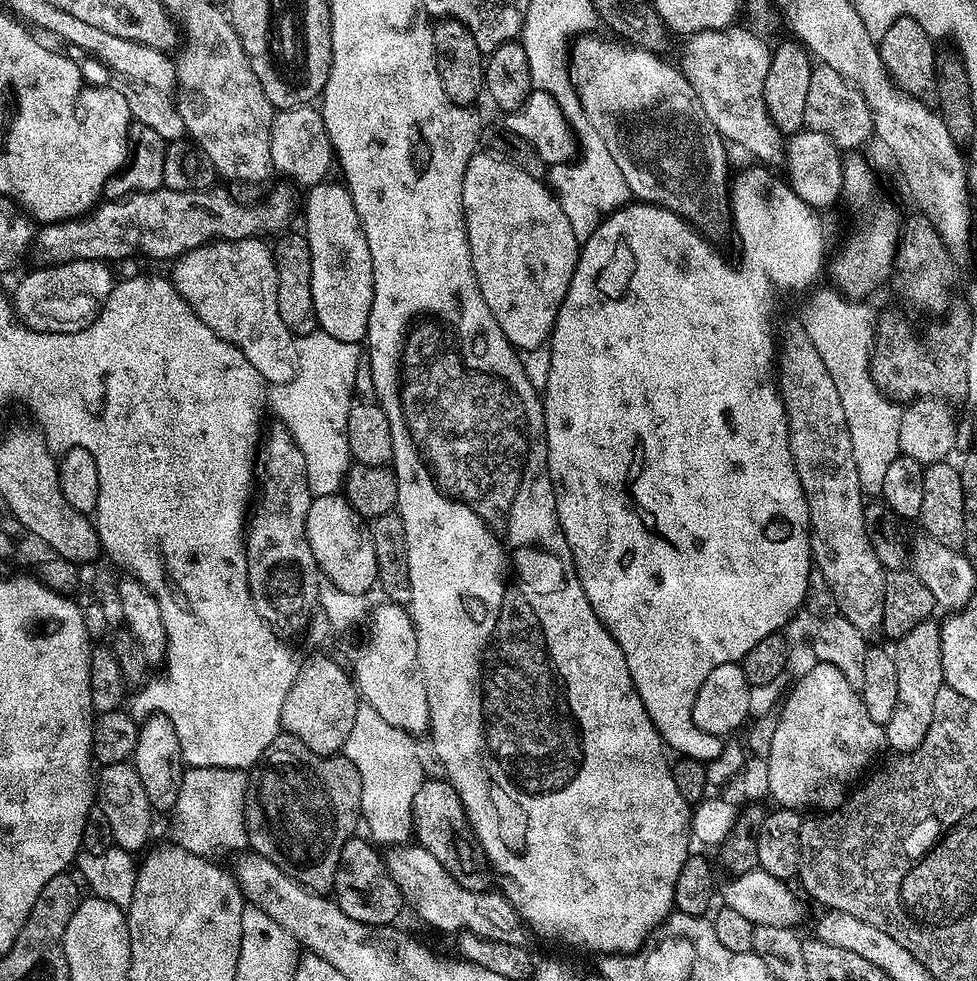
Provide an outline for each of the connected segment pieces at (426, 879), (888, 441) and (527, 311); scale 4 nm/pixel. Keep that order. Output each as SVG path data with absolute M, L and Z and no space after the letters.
M415 842L389 847L383 857L390 878L394 878L398 890L404 895L405 905L409 909L412 907L430 927L453 934L469 932L494 942L525 943L526 925L511 902L499 891L475 892L458 886L446 866L442 866L442 862L438 862L430 850L421 848Z
M832 286L819 288L811 293L813 296L804 308L802 327L810 342L814 342L814 350L818 350L826 370L830 370L830 378L834 378L854 446L854 466L858 466L860 485L869 497L876 498L880 496L882 477L890 462L901 455L898 426L902 411L897 401L888 399L878 390L870 374L878 316L863 299L849 298Z
M487 150L477 151L466 166L466 174L462 182L462 206L464 207L464 221L466 222L466 234L468 235L474 278L478 282L478 290L482 290L482 298L486 298L486 306L490 306L490 314L494 314L494 318L498 318L498 326L502 326L502 334L506 334L506 338L512 343L513 348L527 350L542 346L551 337L552 328L556 325L556 315L561 302L566 298L566 290L574 278L574 270L578 266L578 258L582 247L581 241L574 238L574 229L570 227L570 221L566 218L562 206L556 201L555 195L550 191L549 185L544 180L534 178L512 161Z

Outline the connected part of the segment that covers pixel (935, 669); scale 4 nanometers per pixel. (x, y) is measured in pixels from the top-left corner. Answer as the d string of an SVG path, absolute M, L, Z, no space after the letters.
M929 618L918 622L918 626L914 626L914 630L910 630L903 638L895 641L894 644L894 666L898 666L898 702L894 705L894 718L890 718L890 722L886 726L886 744L890 749L893 748L893 753L903 754L912 752L918 746L922 746L922 738L926 738L926 730L930 730L930 722L934 718L934 697L938 695L938 690L945 687L944 675L942 674L942 642L940 641L940 624L935 619Z

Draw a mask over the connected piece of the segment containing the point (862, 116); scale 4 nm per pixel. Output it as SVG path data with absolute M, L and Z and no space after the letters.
M817 63L810 74L810 90L806 97L805 125L813 132L829 136L841 150L858 150L862 144L873 139L872 115L866 98L851 81L830 70L830 66Z

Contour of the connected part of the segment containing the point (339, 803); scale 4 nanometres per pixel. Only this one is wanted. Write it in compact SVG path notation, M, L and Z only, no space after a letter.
M281 734L264 753L248 782L247 847L304 887L317 894L327 893L336 883L342 846L357 835L356 827L361 827L361 798L362 778L347 756L320 756L298 737Z

